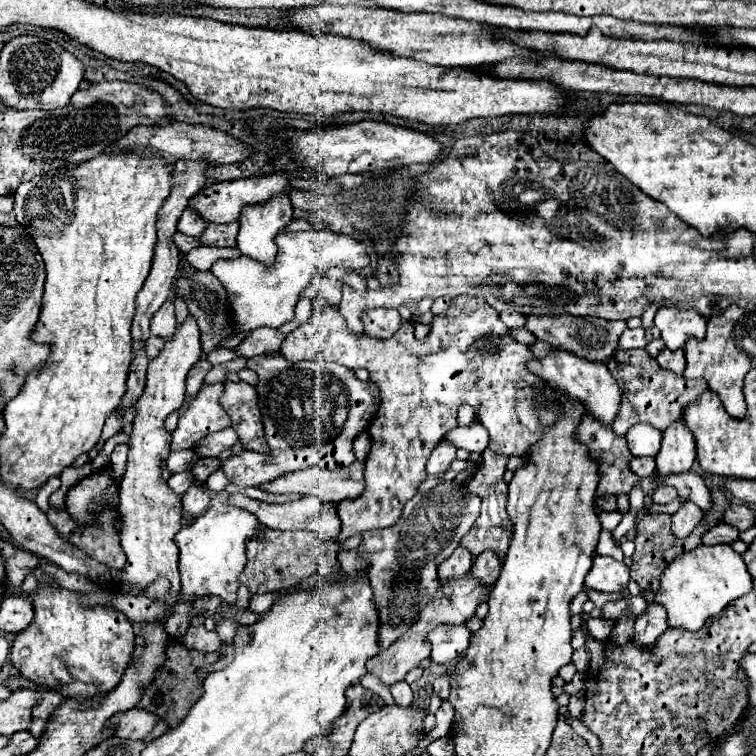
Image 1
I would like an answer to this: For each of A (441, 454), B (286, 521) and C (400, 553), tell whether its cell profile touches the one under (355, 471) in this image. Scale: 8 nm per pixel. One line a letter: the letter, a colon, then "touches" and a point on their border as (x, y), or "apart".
A: apart
B: touches (320, 499)
C: apart

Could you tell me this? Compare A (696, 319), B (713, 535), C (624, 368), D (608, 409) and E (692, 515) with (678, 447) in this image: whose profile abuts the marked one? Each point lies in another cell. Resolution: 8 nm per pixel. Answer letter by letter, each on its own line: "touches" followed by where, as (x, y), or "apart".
A: apart
B: apart
C: touches (671, 423)
D: apart
E: apart

